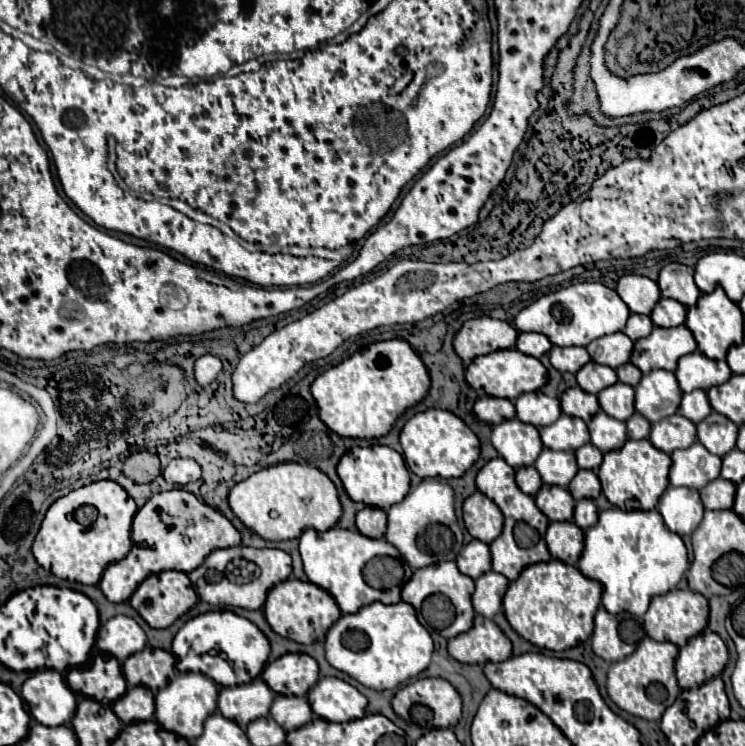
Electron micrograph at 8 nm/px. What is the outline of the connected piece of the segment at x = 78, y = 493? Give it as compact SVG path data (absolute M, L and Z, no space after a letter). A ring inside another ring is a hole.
M100 480L80 490L74 490L68 496L58 498L48 508L42 520L40 532L32 546L34 558L44 570L64 580L80 582L80 584L98 584L104 568L108 564L122 560L130 552L132 548L130 528L132 528L132 518L136 512L138 512L136 502L114 480ZM84 504L96 506L100 514L98 520L90 526L82 526L74 520L74 510Z

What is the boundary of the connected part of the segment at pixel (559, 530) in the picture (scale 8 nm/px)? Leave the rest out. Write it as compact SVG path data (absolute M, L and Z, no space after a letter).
M550 522L546 546L552 558L576 566L584 550L584 532L574 522Z

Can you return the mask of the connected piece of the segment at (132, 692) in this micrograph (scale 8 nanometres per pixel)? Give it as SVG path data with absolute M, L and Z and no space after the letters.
M132 686L124 698L118 698L112 706L114 714L124 722L152 720L154 716L154 694L144 686Z

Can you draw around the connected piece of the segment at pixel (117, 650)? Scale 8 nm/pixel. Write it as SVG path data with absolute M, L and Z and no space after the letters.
M116 616L100 626L96 646L124 662L128 656L144 650L146 634L130 616Z

